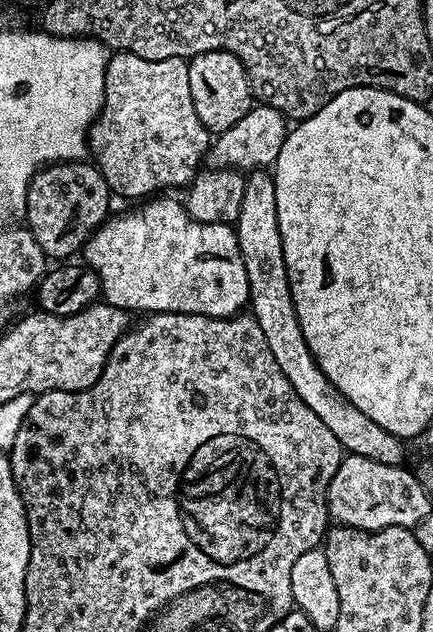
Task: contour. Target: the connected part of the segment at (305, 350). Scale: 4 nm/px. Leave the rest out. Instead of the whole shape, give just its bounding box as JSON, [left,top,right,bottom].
[234,169,407,466]

